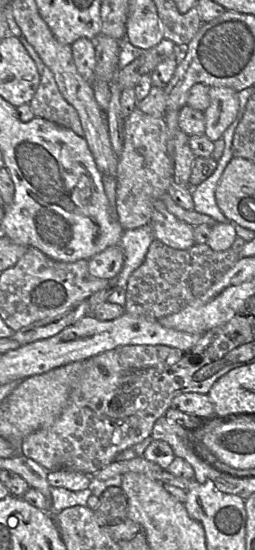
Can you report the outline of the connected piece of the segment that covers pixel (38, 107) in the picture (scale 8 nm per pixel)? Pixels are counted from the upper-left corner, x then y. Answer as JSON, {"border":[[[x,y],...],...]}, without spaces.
{"border":[[[21,36],[21,40],[35,64],[40,69],[43,69],[39,87],[29,103],[35,117],[70,129],[78,136],[84,138],[84,130],[79,115],[60,93],[54,74],[44,65],[33,46],[27,42],[24,36]]]}

